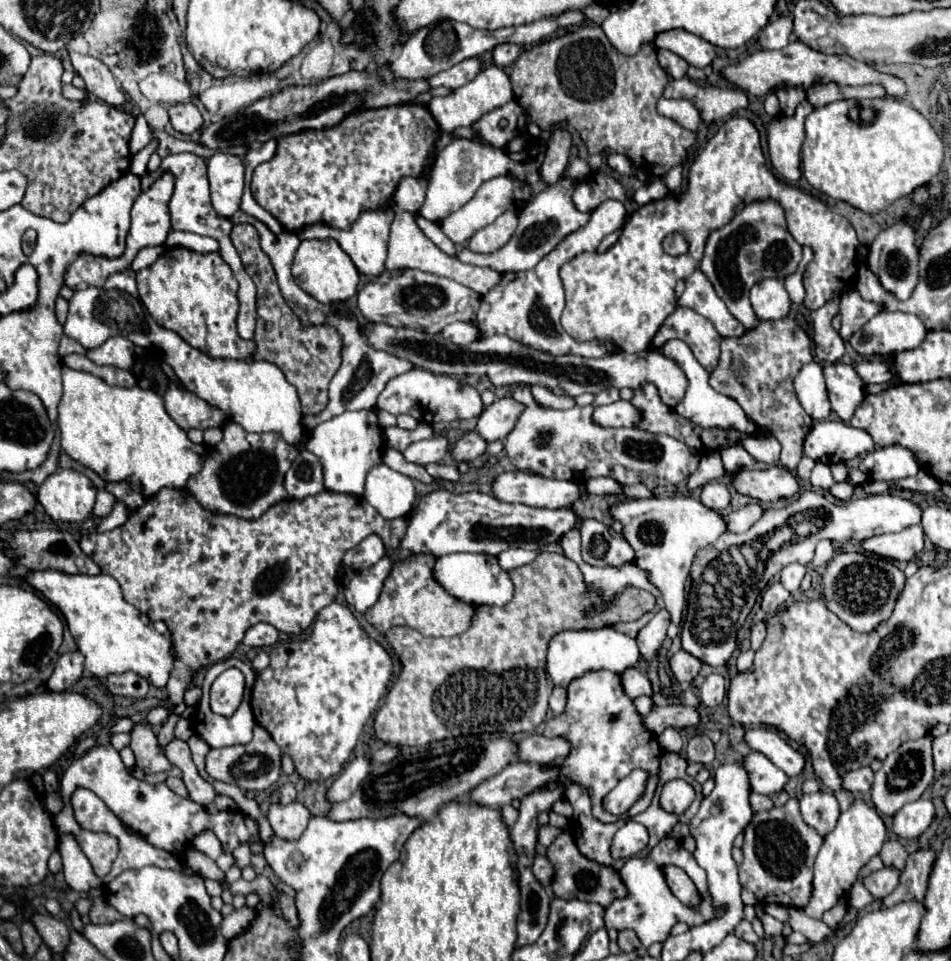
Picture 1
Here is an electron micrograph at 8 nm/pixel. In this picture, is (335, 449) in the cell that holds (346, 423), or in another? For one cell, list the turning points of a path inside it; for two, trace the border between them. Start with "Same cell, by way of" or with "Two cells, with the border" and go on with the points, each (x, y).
Same cell, by way of (338, 435)

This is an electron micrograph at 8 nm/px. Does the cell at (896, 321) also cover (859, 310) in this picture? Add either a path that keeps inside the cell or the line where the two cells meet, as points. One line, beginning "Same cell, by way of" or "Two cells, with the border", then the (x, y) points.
Two cells, with the border (848, 342), (855, 332), (858, 332), (871, 318), (879, 315), (882, 311)

